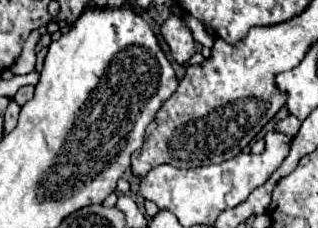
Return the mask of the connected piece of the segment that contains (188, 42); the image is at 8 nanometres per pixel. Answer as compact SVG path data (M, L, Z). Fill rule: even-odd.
M170 16L160 26L160 34L164 36L170 54L178 64L186 64L188 58L196 52L196 42L180 16Z

